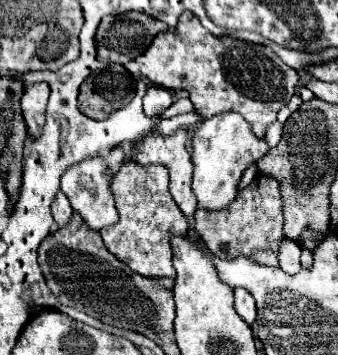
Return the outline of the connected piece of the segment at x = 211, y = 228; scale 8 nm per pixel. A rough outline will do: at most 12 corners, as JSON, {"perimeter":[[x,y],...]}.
{"perimeter":[[268,175],[228,209],[196,209],[194,229],[222,259],[278,267],[282,199]]}

